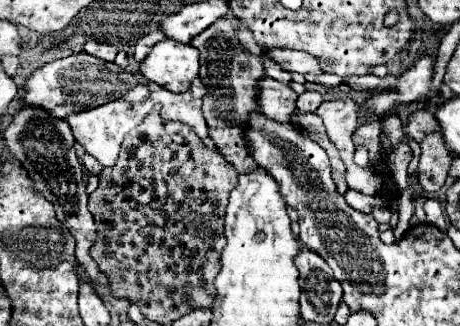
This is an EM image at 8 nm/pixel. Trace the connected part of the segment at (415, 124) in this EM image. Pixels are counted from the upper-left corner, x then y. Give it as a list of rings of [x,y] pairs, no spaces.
[[[419,110],[419,112],[415,112],[413,116],[407,118],[405,132],[407,132],[411,138],[415,138],[417,142],[421,142],[423,136],[429,134],[431,130],[439,130],[439,124],[437,124],[437,120],[435,120],[435,116],[433,116],[431,112]]]

